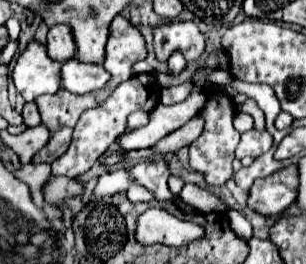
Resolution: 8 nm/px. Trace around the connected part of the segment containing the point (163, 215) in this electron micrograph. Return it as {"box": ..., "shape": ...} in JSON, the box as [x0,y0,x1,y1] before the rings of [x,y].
{"box":[135,209,204,247],"shape":[[[147,209],[137,219],[135,237],[141,245],[167,245],[181,247],[200,239],[204,230],[199,223],[181,221],[165,209]]]}

